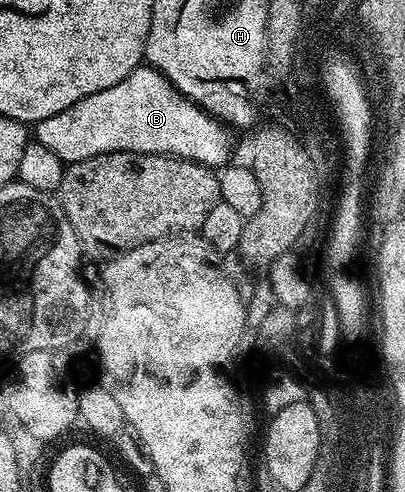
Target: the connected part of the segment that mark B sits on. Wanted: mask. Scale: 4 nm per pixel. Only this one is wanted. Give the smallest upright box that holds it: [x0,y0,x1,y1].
[36,66,227,170]

